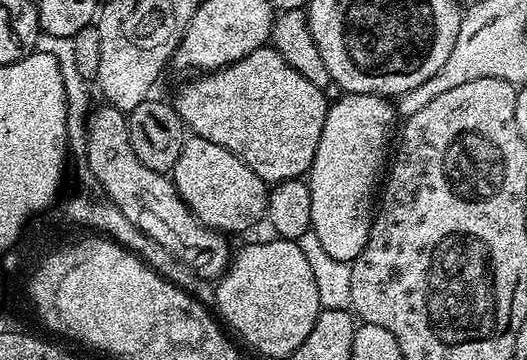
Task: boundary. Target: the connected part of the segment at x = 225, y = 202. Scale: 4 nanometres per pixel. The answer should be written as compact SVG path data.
M195 136L185 137L178 164L174 164L170 177L196 219L212 230L233 236L265 217L269 187L245 162L238 160L234 152L222 148L222 144L210 144L210 140Z

